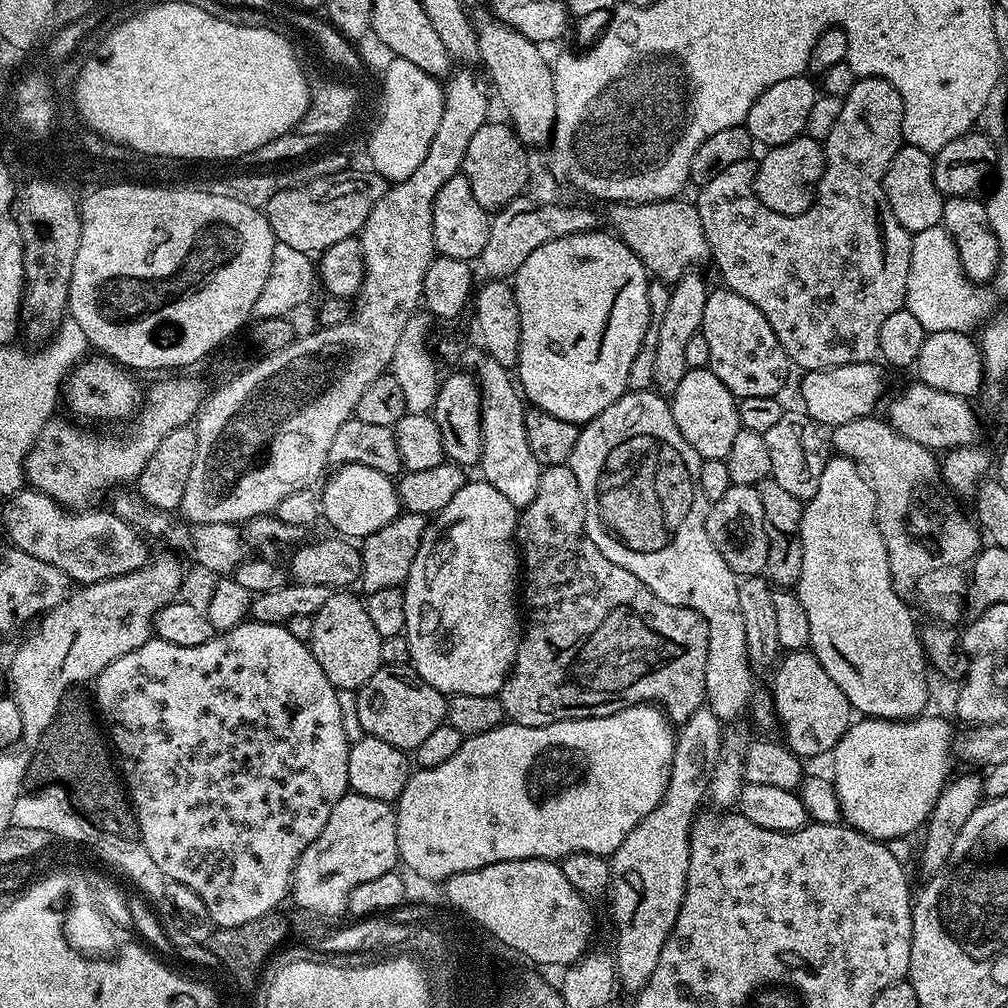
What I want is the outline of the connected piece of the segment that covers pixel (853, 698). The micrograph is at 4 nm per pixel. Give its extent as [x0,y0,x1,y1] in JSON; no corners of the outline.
[794,454,930,720]

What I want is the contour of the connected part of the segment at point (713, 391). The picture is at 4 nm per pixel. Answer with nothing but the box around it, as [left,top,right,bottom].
[670,368,741,460]

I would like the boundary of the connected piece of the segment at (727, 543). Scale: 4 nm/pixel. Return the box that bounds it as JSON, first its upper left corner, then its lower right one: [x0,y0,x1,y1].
[704,484,768,577]

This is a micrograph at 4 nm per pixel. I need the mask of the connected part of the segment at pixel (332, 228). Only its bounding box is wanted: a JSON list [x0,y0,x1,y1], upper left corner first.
[262,174,386,254]

